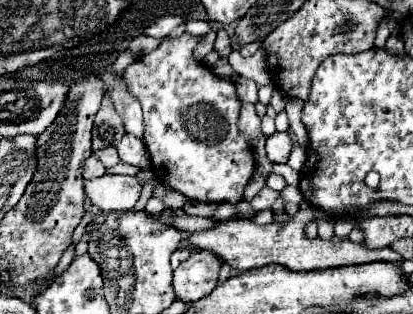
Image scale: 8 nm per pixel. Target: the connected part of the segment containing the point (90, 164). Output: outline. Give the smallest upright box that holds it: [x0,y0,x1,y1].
[83,156,105,180]

